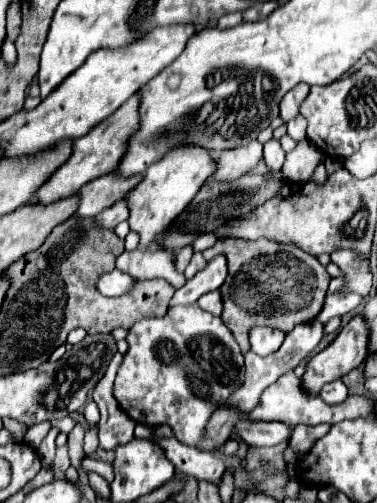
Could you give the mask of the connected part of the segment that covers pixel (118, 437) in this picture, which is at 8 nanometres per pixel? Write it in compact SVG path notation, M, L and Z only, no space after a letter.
M116 352L106 374L102 376L102 380L96 384L92 398L98 404L100 410L100 428L98 428L98 438L100 438L100 448L102 450L114 450L116 446L128 444L134 438L134 426L136 422L130 420L130 416L126 416L126 412L122 412L122 408L118 408L118 402L112 396L112 384L116 378L116 372L122 364L122 354Z

